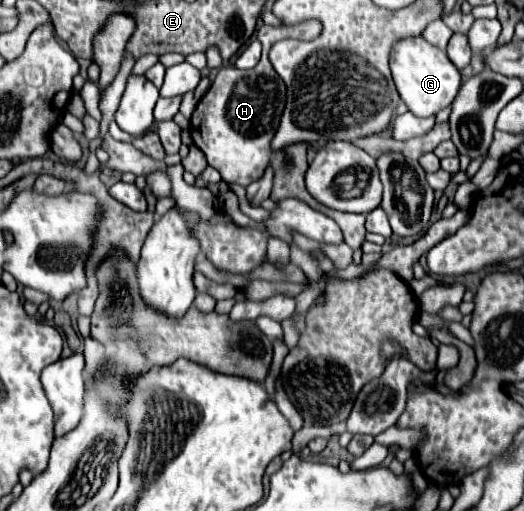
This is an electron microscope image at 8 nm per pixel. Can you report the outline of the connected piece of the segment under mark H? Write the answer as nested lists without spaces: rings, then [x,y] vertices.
[[[260,26],[256,32],[256,38],[262,42],[262,60],[256,64],[256,68],[250,72],[230,72],[228,66],[220,68],[212,86],[202,96],[202,100],[198,102],[190,118],[190,134],[194,144],[206,154],[208,164],[216,168],[222,174],[222,180],[228,184],[232,184],[232,178],[234,178],[236,184],[246,188],[250,182],[254,182],[254,178],[262,176],[262,170],[270,162],[270,140],[274,138],[274,132],[278,130],[278,124],[280,124],[280,116],[286,102],[286,86],[282,78],[278,78],[278,74],[274,72],[268,60],[268,50],[274,42],[282,38],[290,38],[290,36],[292,36],[292,26]]]

